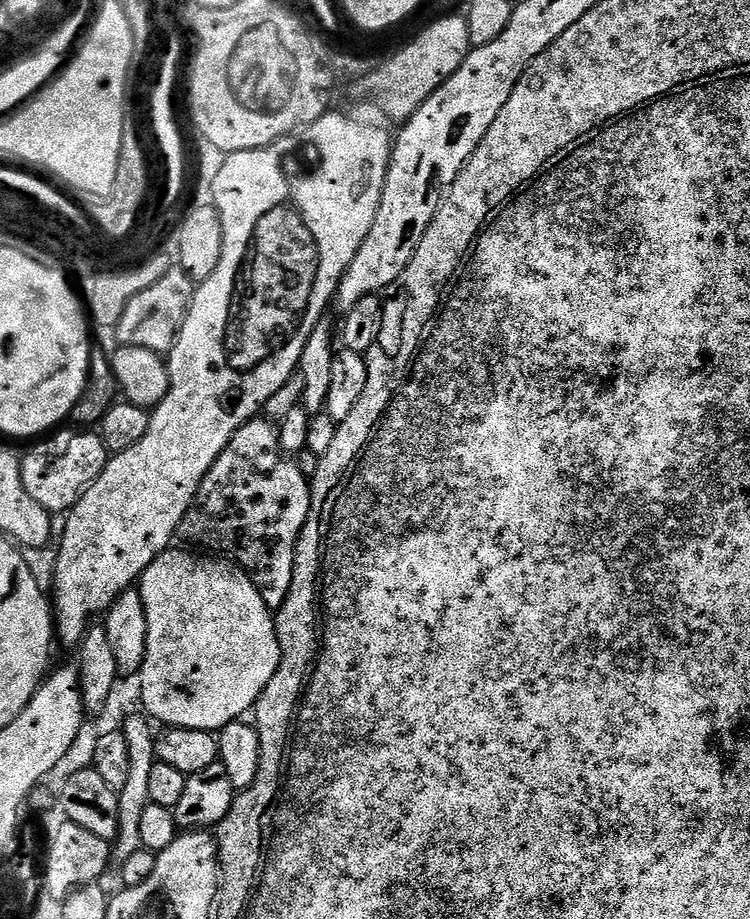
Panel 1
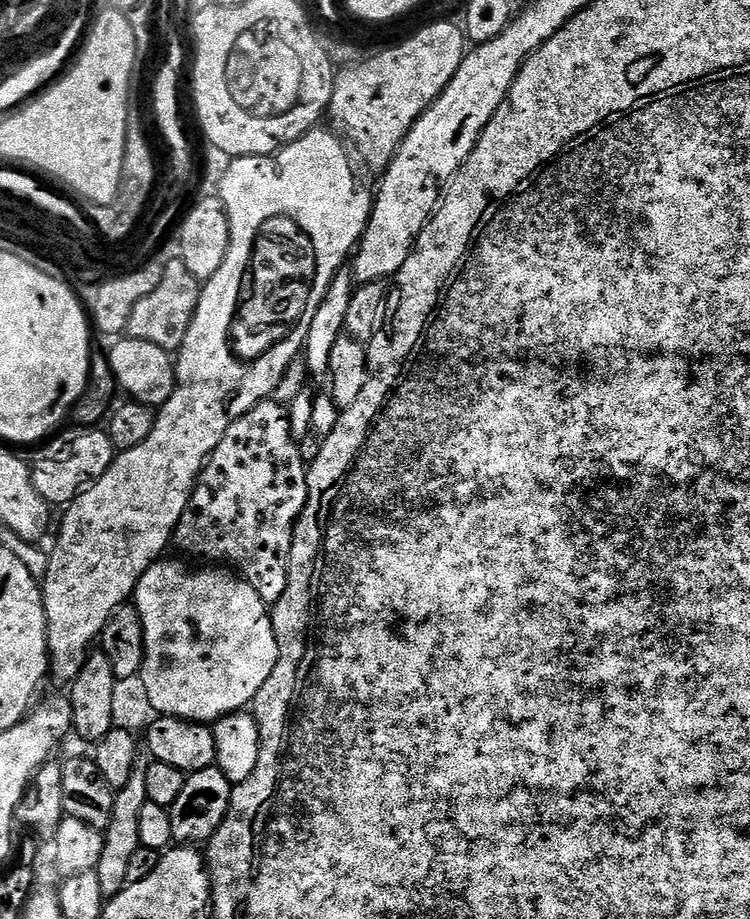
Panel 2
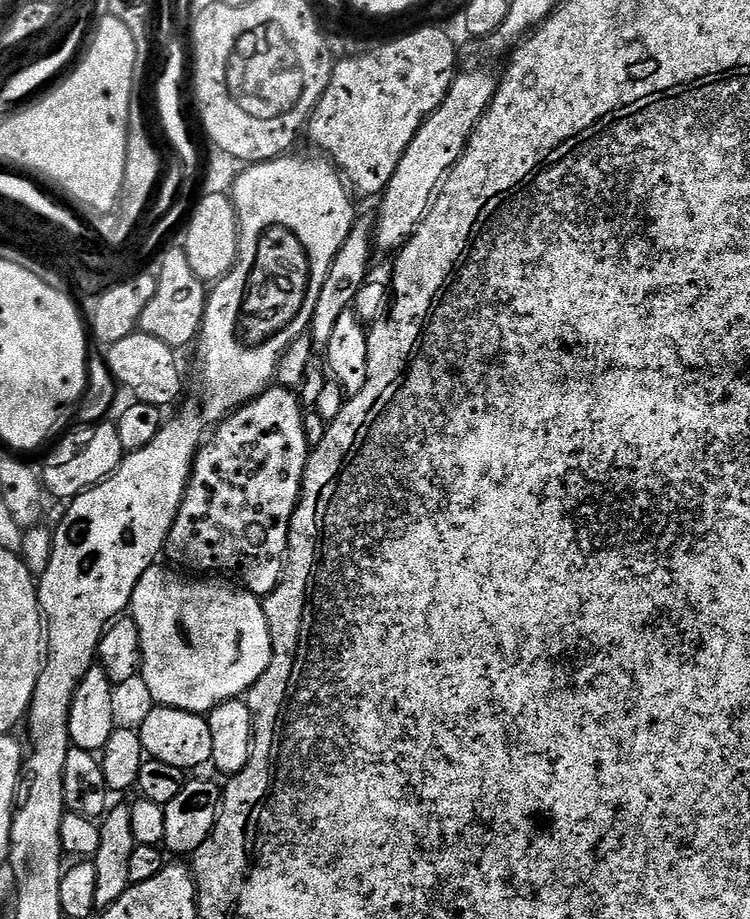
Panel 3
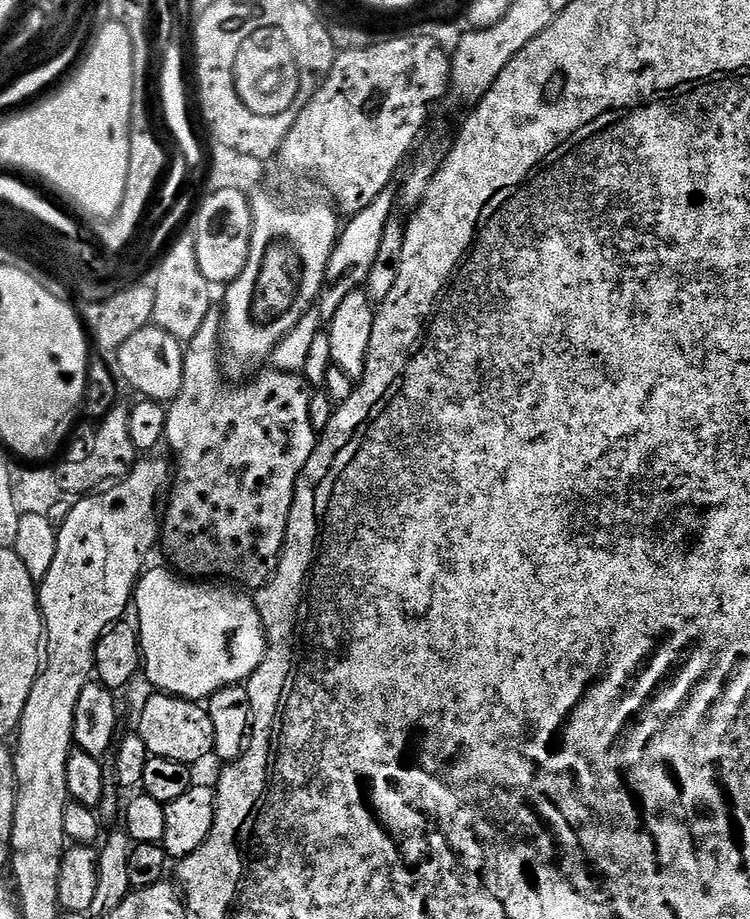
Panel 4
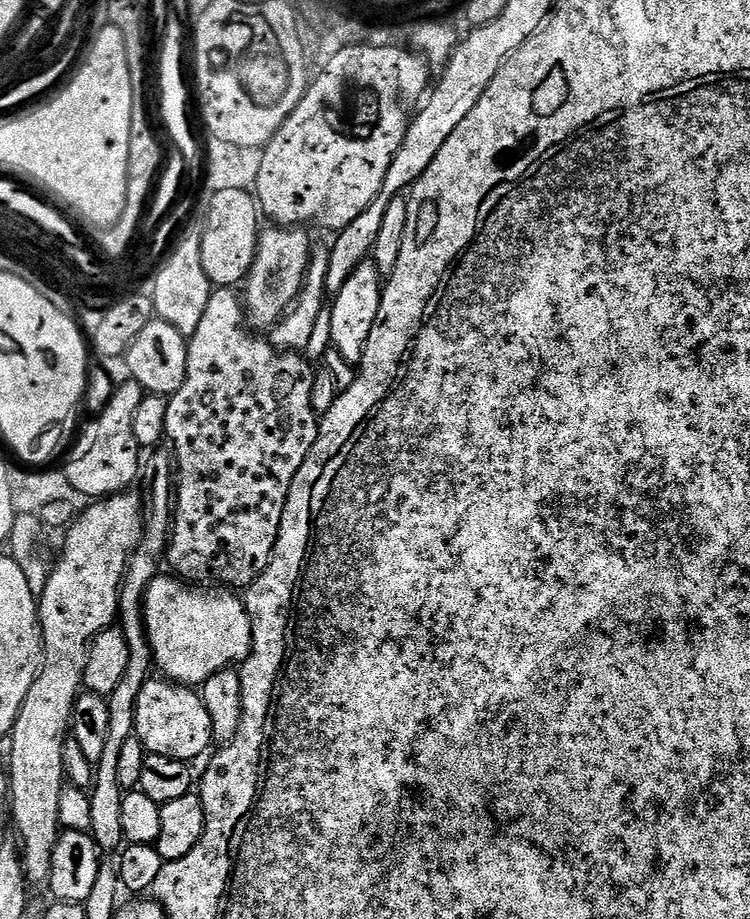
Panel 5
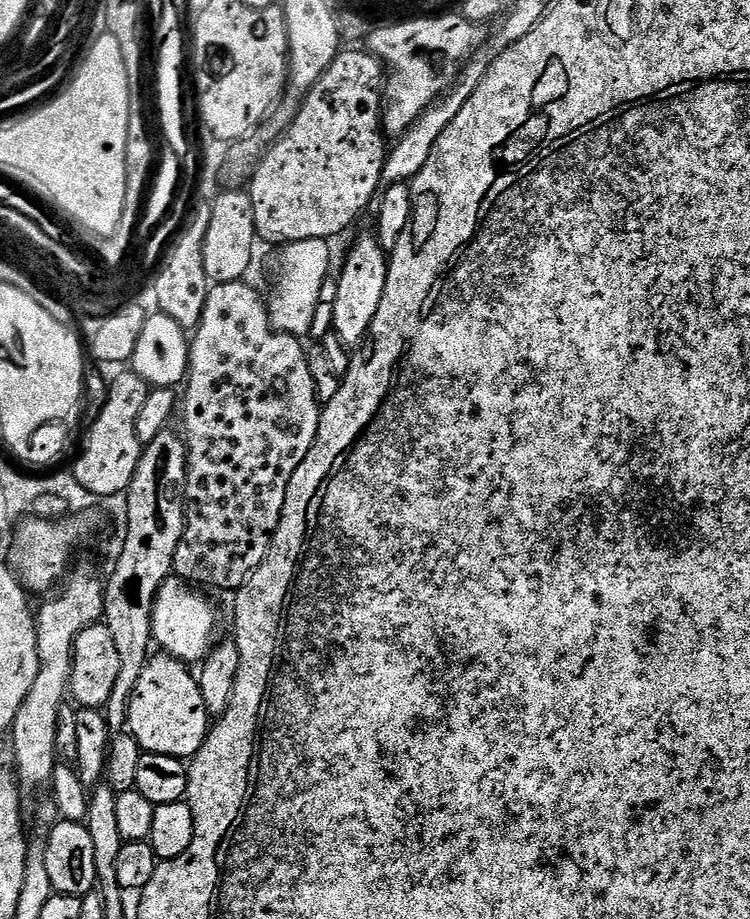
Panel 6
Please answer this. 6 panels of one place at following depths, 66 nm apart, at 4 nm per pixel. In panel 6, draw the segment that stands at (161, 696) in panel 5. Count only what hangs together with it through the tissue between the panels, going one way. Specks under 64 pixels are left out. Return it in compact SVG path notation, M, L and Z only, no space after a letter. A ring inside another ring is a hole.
M167 654L149 655L146 666L142 670L142 678L138 678L138 686L134 686L134 694L128 703L127 731L132 733L144 752L166 754L191 758L204 744L210 727L208 707L202 698L199 679L194 675L193 669L176 656Z

